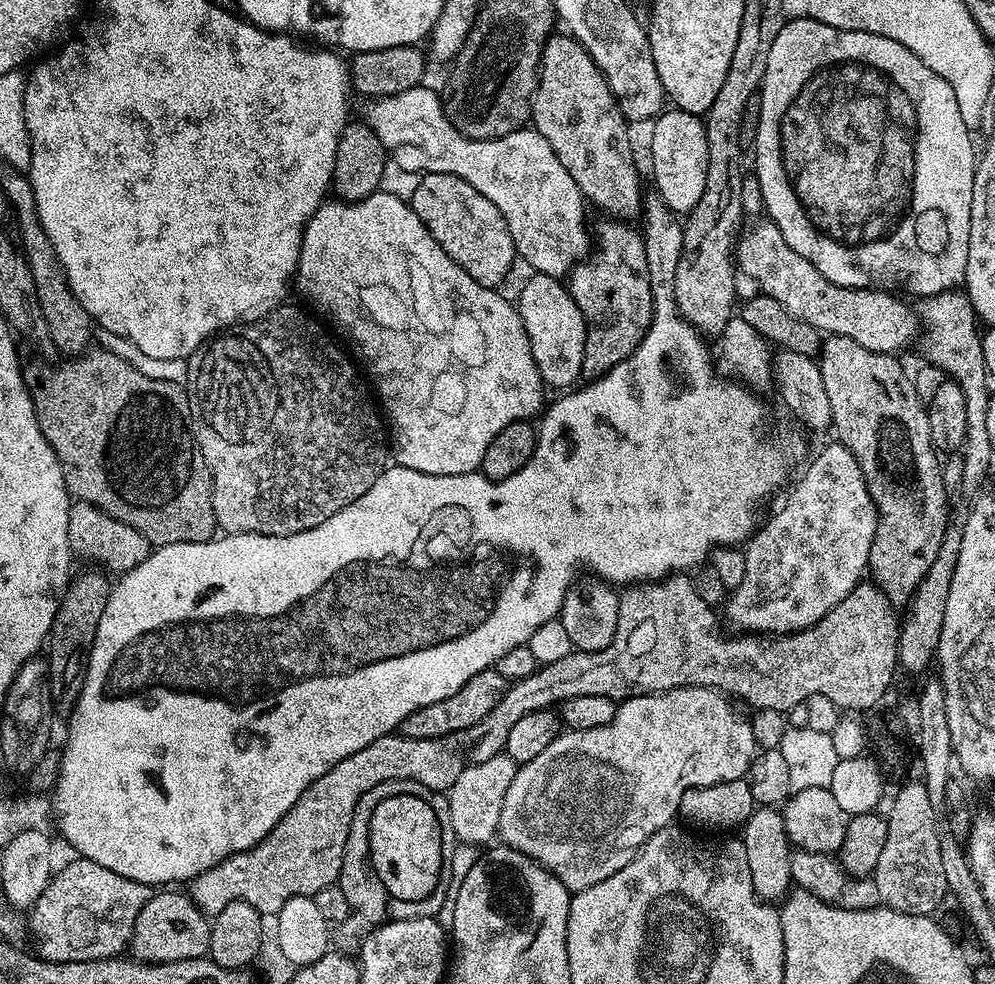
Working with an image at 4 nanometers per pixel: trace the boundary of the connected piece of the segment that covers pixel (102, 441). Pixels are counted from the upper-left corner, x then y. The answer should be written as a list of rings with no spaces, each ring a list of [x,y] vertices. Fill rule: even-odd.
[[[99,346],[89,347],[80,353],[65,359],[65,364],[56,369],[52,364],[23,365],[24,384],[28,388],[30,398],[34,402],[34,410],[38,418],[38,426],[42,426],[42,434],[46,434],[46,442],[54,450],[58,462],[62,466],[64,485],[76,500],[90,502],[96,508],[102,509],[110,518],[122,522],[126,526],[134,526],[138,534],[147,538],[153,546],[161,544],[205,544],[217,535],[218,529],[214,518],[214,502],[212,501],[212,471],[209,470],[204,455],[196,445],[196,438],[192,430],[192,414],[187,391],[181,385],[162,382],[158,378],[146,378],[130,362],[118,358],[118,354],[110,354],[105,348]]]

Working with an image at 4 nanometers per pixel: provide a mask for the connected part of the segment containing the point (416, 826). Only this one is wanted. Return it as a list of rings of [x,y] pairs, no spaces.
[[[388,796],[376,804],[372,817],[366,824],[368,856],[372,859],[372,871],[384,884],[389,897],[395,900],[426,898],[436,889],[439,871],[442,870],[443,854],[446,851],[444,836],[440,833],[440,820],[436,812],[420,796]]]

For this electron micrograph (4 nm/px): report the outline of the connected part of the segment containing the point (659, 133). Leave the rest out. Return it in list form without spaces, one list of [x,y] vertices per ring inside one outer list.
[[[677,108],[665,109],[651,125],[650,162],[653,187],[677,215],[691,212],[706,186],[706,167],[709,162],[703,119]]]

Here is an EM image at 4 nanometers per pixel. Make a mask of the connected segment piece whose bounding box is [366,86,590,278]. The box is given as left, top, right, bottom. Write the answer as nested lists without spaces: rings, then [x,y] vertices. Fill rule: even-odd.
[[[427,86],[419,88],[411,88],[410,90],[402,90],[402,94],[390,94],[389,96],[381,96],[373,99],[372,104],[368,108],[368,116],[366,122],[370,126],[370,130],[374,130],[374,134],[378,134],[378,138],[382,142],[382,146],[390,153],[391,163],[402,166],[402,170],[410,170],[411,172],[445,172],[446,174],[454,174],[458,178],[462,178],[466,182],[470,182],[470,186],[474,186],[474,190],[478,190],[478,194],[486,194],[486,198],[490,198],[490,202],[494,202],[494,206],[498,206],[498,210],[502,210],[502,218],[506,218],[506,226],[510,230],[510,238],[516,247],[516,255],[521,261],[532,267],[533,273],[541,276],[555,276],[557,278],[567,277],[575,264],[580,263],[590,251],[590,224],[584,221],[584,208],[586,209],[586,201],[584,196],[578,190],[578,186],[574,182],[574,178],[570,178],[566,166],[562,166],[562,162],[558,162],[558,154],[554,154],[554,150],[550,150],[550,142],[546,142],[546,138],[542,138],[542,134],[538,134],[535,128],[525,126],[506,134],[502,138],[490,138],[489,140],[471,140],[468,136],[463,136],[458,129],[454,127],[448,120],[448,116],[444,112],[444,102],[439,91],[436,92]]]

